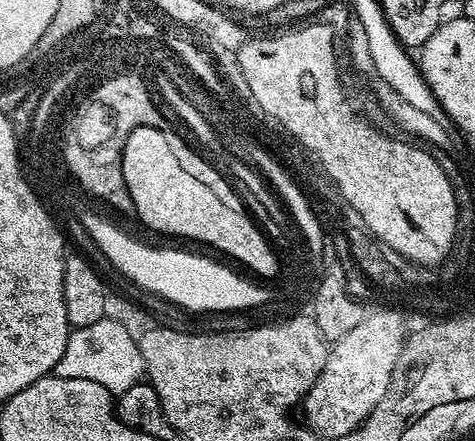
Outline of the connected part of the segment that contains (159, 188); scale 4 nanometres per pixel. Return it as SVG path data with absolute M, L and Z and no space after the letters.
M138 130L138 134L130 138L130 146L126 146L124 161L125 182L130 182L130 190L134 190L132 204L138 206L142 218L146 218L150 226L162 226L162 230L178 230L178 234L206 238L206 242L214 242L214 246L222 246L222 250L238 254L238 258L250 262L250 266L254 266L254 270L262 270L262 274L278 270L268 253L270 245L264 241L258 222L245 209L228 202L217 189L206 190L202 182L194 182L190 174L184 173L175 154L170 154L170 146L166 146L166 138L162 138L162 134L154 134L154 130Z

